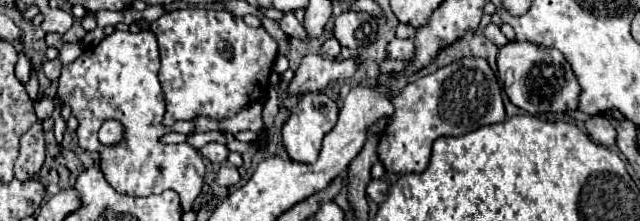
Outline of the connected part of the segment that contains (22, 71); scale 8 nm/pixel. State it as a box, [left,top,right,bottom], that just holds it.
[16,51,30,83]

